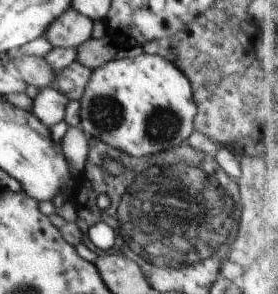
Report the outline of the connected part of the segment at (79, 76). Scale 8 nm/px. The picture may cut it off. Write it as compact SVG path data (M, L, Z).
M75 61L70 63L68 67L57 71L54 81L49 86L58 89L70 100L79 100L84 95L90 77L92 77L92 70Z

